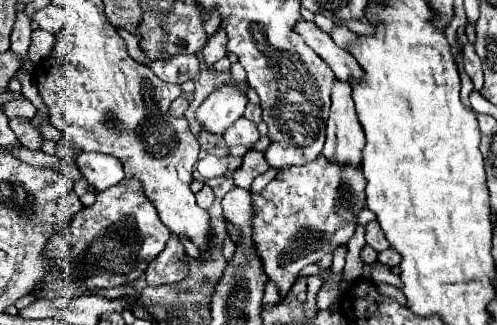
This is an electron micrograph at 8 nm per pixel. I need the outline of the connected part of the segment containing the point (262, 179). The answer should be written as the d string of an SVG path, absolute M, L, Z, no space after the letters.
M267 169L263 175L259 175L255 181L253 181L253 185L251 185L251 191L253 193L259 193L259 191L263 191L267 185L269 185L269 181L273 179L277 175L277 171L275 169Z

